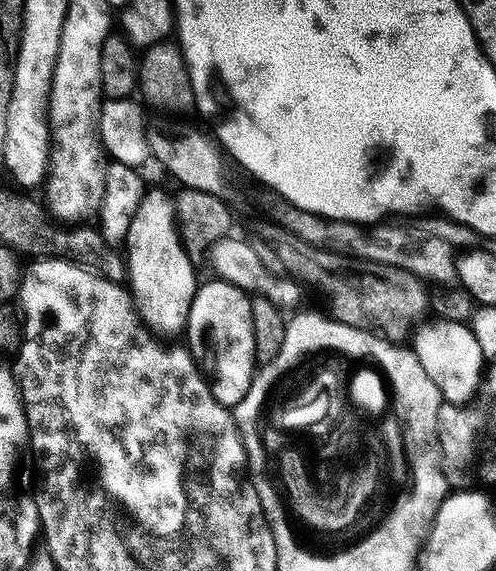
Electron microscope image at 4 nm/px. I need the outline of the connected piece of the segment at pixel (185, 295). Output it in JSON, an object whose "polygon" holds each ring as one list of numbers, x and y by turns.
{"polygon":[[149,188,145,192,140,207,136,212,135,219,130,223,126,234,126,246,129,253,126,254,126,277,130,284,130,292,140,314,140,320,153,334,165,333,172,337,175,333,183,334,188,324,188,312,190,303,194,299,198,288,196,273,192,270,193,258,184,249,184,242,181,241,179,232,174,220,174,201,171,196,167,197,160,189]]}

